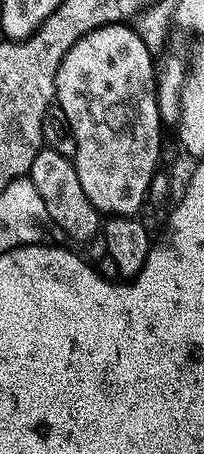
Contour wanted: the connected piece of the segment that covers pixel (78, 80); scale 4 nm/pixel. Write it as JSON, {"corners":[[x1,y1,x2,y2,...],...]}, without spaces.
{"corners":[[113,23,107,27,96,29,92,33,88,33,84,37,80,37,76,41,76,45,72,45,72,49,68,49,68,53,64,57,64,61,60,61,60,69,56,73,56,107,62,110,62,115,66,118,66,123,70,126,70,131,74,134,74,151,72,150,72,158,74,168,76,169,76,177,80,177,80,186,84,188,84,194,88,196,88,201,92,201,92,205,103,216,111,215,132,215,137,216,138,210,142,206,147,206,148,196,150,194,150,186,152,185,152,177,159,174,158,158,162,155,162,130,164,124,160,117,160,109,158,108,158,76,156,74,156,62,152,56,152,48,143,41,141,35,133,26,126,23]]}

